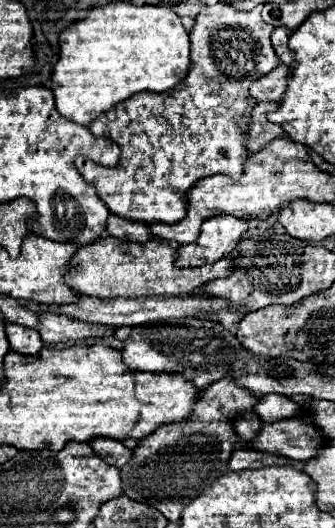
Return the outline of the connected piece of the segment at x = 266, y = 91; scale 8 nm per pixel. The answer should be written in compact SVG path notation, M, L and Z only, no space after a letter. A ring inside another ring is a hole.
M279 65L279 69L275 69L275 73L269 73L263 77L263 81L251 85L251 95L255 95L257 101L281 101L283 91L287 89L287 75L289 75L289 67L287 65Z

